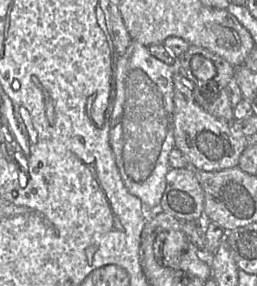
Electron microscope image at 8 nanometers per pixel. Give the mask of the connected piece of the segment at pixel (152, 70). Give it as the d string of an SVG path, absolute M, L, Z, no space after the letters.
M131 40L126 51L118 56L114 69L111 109L110 145L116 165L128 191L138 197L148 211L159 209L166 186L166 174L170 170L169 154L175 147L173 76L175 65L168 65L150 54L148 47Z

